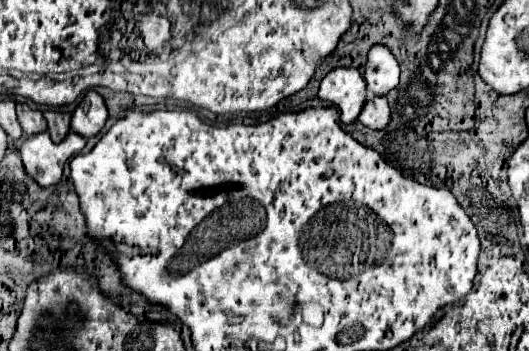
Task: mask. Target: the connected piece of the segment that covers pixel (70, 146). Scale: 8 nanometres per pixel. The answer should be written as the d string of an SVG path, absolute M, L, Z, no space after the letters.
M48 132L28 136L20 148L20 156L28 176L32 176L40 186L52 186L60 180L64 164L76 156L86 144L76 132L70 132L62 144L54 144Z

